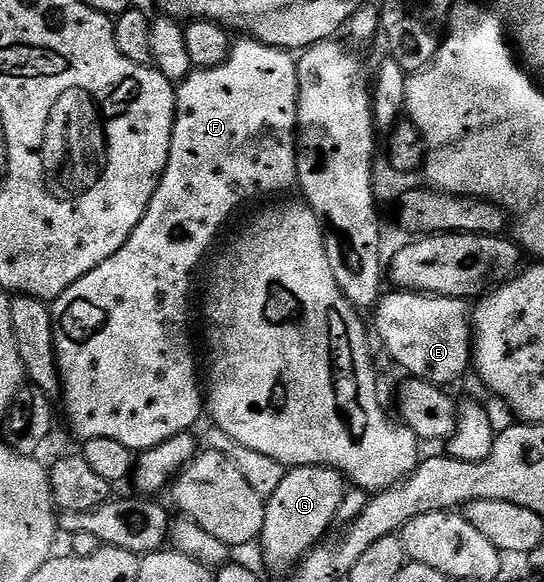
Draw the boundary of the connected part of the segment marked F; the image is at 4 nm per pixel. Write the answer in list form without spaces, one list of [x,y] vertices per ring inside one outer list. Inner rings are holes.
[[[241,37],[232,44],[224,63],[214,67],[203,67],[190,71],[186,79],[176,84],[177,118],[173,120],[171,145],[165,172],[157,183],[155,193],[145,210],[145,216],[131,233],[131,237],[107,261],[103,261],[91,273],[79,277],[57,299],[52,300],[53,345],[57,354],[57,368],[61,371],[61,390],[65,399],[65,415],[69,418],[69,427],[81,441],[95,437],[107,437],[127,445],[134,453],[142,453],[177,434],[192,432],[193,426],[203,419],[203,387],[197,384],[197,363],[193,360],[193,347],[189,344],[189,282],[193,279],[193,270],[201,258],[209,251],[209,246],[217,239],[217,234],[225,227],[225,222],[236,213],[237,207],[244,205],[256,195],[277,195],[291,188],[297,182],[297,158],[295,142],[297,132],[297,59],[284,47],[272,47],[258,39]]]

